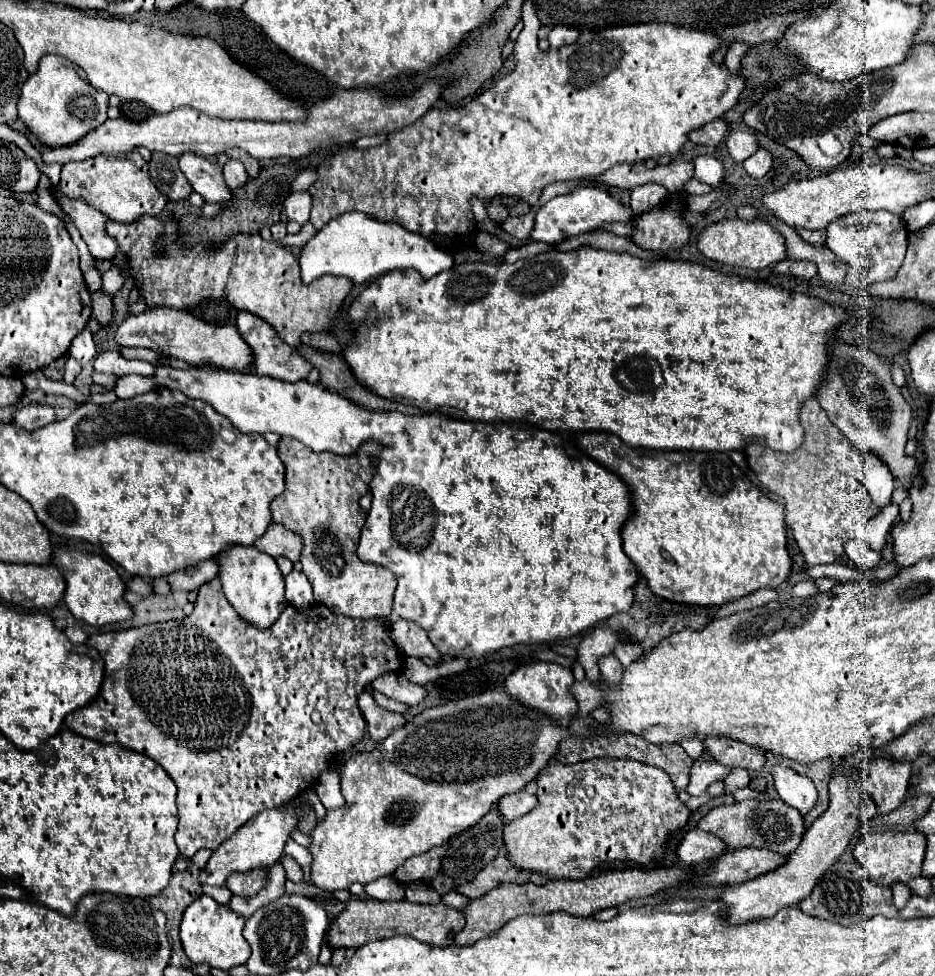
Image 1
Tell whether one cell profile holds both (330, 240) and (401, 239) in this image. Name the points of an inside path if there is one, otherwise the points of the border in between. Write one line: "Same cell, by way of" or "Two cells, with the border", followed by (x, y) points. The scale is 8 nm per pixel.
Same cell, by way of (355, 235)

